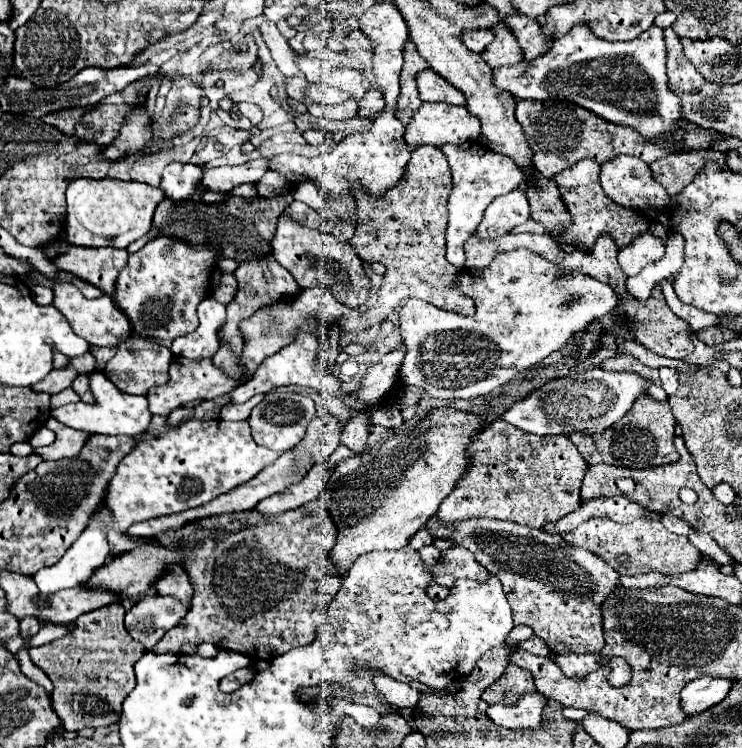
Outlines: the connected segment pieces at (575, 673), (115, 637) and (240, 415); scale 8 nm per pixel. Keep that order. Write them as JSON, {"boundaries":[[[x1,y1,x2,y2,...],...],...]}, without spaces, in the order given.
{"boundaries":[[[564,653,564,655,554,655,552,659,566,677,584,677,592,671,596,671,600,665,600,655,588,653,588,655,572,655,572,653]],[[120,603,100,607,92,613,82,613,74,623,76,629,66,637,56,639,48,644,32,647,30,659,42,671,46,671,48,679,54,683,54,711,62,719,68,731,80,731,84,727,106,727,120,721,120,707,124,697,136,687,134,663,146,653,144,645,134,641,124,627,124,607]],[[254,395,252,399,248,399,246,403,240,403,240,405,224,405,220,417,226,419,226,421,244,421,244,419,250,417,252,407,258,405,262,401,262,397,264,395]]]}

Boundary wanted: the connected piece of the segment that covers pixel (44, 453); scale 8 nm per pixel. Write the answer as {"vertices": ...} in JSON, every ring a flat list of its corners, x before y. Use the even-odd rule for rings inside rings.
{"vertices":[[52,417,46,421,46,427,56,433,56,441,52,445,48,445,48,447,32,449,32,453,42,457,44,461,58,461,58,459,64,459,64,457,76,457,80,453,82,445,86,443,86,439,90,437,88,433,66,427,66,425,58,423]]}

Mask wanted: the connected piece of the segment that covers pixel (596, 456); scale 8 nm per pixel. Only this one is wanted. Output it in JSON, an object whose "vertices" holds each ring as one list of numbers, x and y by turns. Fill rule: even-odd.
{"vertices":[[644,393,636,399,636,405,618,421,612,425,612,429,606,429,604,433,572,433,570,441,578,447,586,463,610,463,618,467,632,467,632,469,646,469,656,465,668,465,678,459,678,451,672,443,674,439,674,415,670,411,668,403,656,401,650,393]]}

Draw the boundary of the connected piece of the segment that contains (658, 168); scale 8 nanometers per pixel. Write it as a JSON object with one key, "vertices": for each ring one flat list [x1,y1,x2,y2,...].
{"vertices":[[696,149,694,153,670,153,660,159,656,159,650,169,654,173,654,179,660,181,670,195,680,193,700,171,704,161,716,161,720,165,726,163,726,155,714,149]]}

